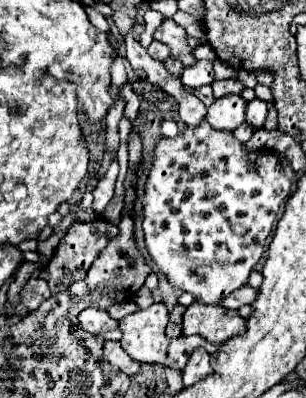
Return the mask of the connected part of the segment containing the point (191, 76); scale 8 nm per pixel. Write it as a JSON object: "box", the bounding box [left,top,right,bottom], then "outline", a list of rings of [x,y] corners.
{"box":[182,61,214,87],"outline":[[[196,61],[190,67],[184,67],[182,71],[182,83],[186,87],[200,87],[200,85],[208,85],[214,81],[214,71],[212,71],[212,61]]]}

